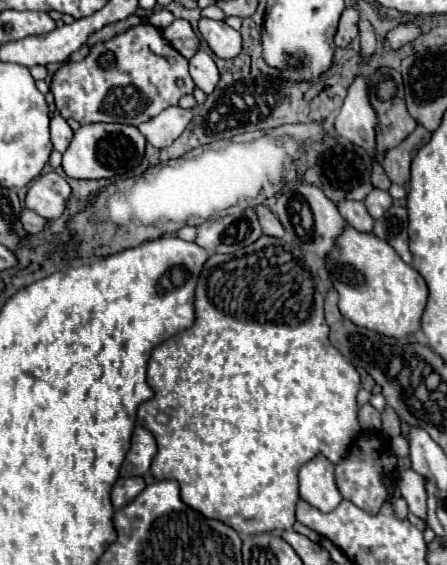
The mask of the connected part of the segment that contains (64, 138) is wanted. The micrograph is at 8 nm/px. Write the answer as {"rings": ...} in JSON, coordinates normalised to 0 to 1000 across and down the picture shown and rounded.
{"rings":[[[123,204],[114,211],[114,250],[119,250],[119,260],[132,271],[145,271],[145,264],[159,253],[159,246],[163,246],[163,228],[154,225],[154,218],[136,204]]]}

